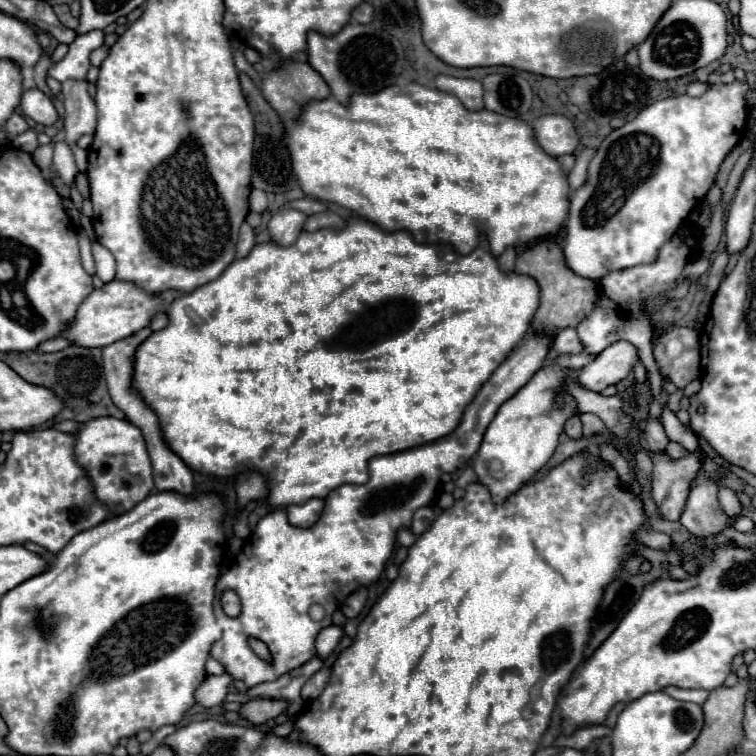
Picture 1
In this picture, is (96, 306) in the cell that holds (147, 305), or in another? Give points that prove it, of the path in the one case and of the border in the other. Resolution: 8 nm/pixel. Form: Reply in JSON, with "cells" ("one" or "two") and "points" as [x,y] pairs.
{"cells":"one","points":[[141,297]]}

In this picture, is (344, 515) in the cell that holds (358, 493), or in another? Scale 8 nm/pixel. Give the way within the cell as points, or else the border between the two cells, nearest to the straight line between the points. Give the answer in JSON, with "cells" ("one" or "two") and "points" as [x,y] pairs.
{"cells":"one","points":[[356,503]]}

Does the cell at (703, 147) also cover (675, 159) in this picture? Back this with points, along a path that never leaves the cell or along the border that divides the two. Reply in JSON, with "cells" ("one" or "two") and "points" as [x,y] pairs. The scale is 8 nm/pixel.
{"cells":"one","points":[[689,151]]}

